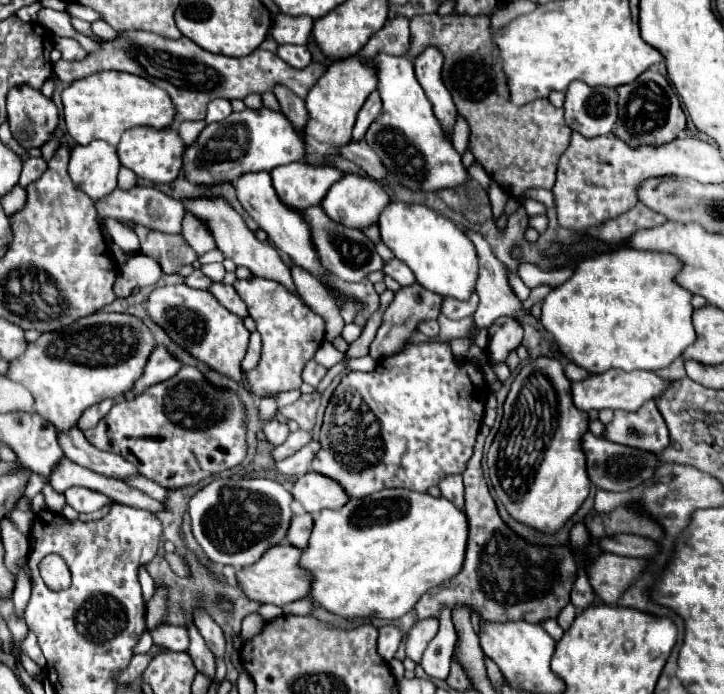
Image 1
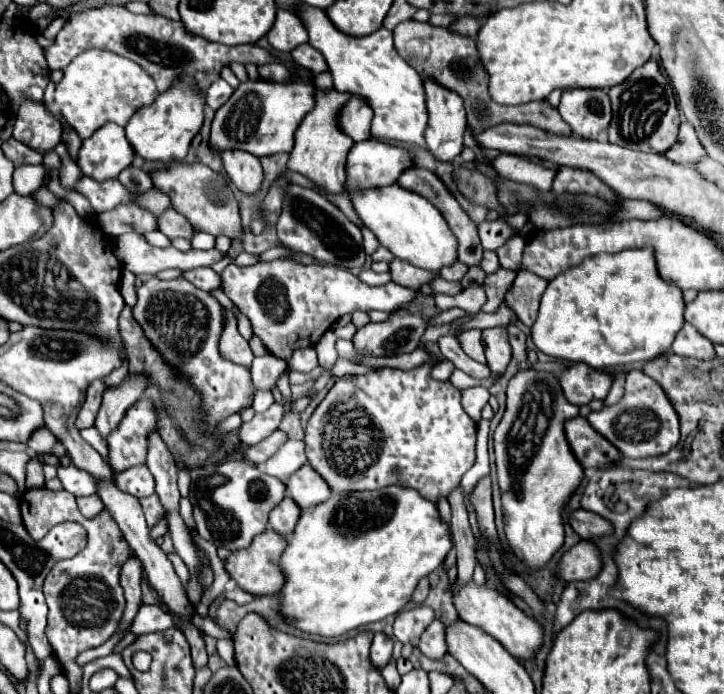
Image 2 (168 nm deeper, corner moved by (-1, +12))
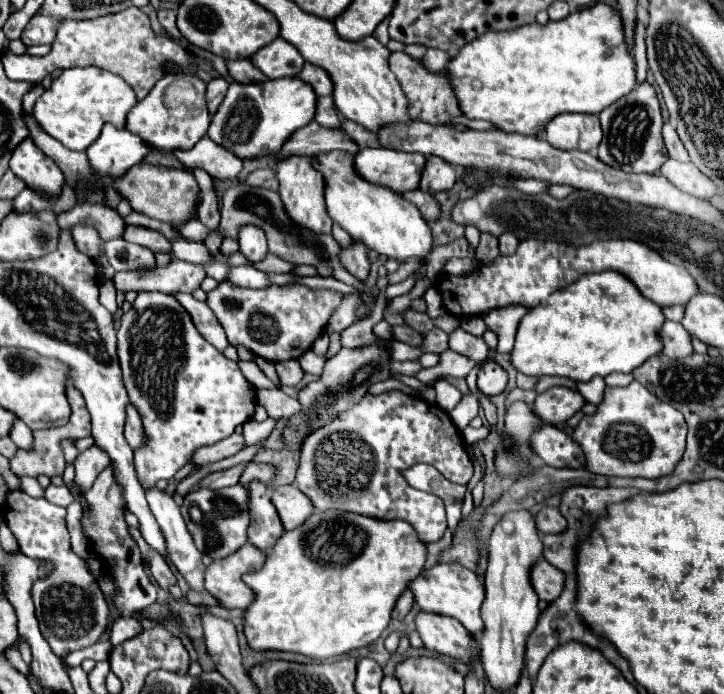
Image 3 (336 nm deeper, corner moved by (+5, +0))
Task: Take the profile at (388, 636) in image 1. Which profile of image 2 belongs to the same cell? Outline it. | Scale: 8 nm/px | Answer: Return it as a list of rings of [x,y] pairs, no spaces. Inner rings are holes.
[[[377,632],[371,644],[371,662],[377,668],[383,668],[391,658],[391,650],[393,650],[393,640],[387,634]]]

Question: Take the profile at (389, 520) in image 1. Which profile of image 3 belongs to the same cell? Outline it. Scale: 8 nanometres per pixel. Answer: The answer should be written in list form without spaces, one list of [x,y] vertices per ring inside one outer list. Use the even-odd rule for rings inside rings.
[[[325,510],[325,512],[313,512],[301,526],[297,526],[291,532],[283,532],[283,536],[277,540],[277,544],[273,546],[271,552],[267,552],[267,560],[265,564],[243,576],[243,582],[253,590],[255,598],[253,602],[247,606],[245,616],[243,616],[243,632],[247,638],[247,646],[255,652],[265,652],[265,650],[279,650],[279,652],[295,652],[295,654],[303,654],[307,658],[315,658],[315,660],[327,660],[327,658],[335,658],[341,654],[347,654],[355,648],[361,646],[369,646],[373,644],[383,630],[387,628],[389,620],[391,620],[391,610],[393,604],[397,602],[397,596],[407,588],[407,582],[415,576],[421,574],[423,566],[427,560],[427,550],[425,544],[421,544],[421,540],[417,540],[417,532],[413,532],[413,528],[409,528],[409,524],[405,524],[403,520],[389,520],[389,524],[381,524],[381,520],[373,520],[373,518],[365,518],[365,516],[357,516],[353,512],[335,512],[335,510]]]

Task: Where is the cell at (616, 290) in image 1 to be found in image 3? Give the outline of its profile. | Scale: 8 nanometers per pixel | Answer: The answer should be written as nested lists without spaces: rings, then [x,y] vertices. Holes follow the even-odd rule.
[[[601,272],[581,276],[569,288],[555,292],[539,306],[531,308],[517,330],[515,346],[511,350],[511,366],[531,378],[541,376],[565,376],[575,382],[589,382],[593,376],[607,376],[611,372],[629,374],[641,366],[649,356],[661,352],[661,340],[657,340],[657,328],[665,322],[661,306],[645,300],[625,276],[617,272]]]

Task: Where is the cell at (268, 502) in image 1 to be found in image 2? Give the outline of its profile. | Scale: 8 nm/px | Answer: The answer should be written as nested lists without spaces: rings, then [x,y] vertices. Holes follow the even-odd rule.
[[[227,460],[227,462],[217,464],[215,468],[205,466],[205,468],[197,468],[197,470],[191,472],[189,500],[193,504],[193,516],[195,516],[195,522],[197,522],[197,532],[205,540],[213,542],[217,548],[223,546],[231,552],[241,550],[241,548],[249,548],[253,538],[267,530],[269,514],[275,506],[279,506],[283,496],[285,496],[285,484],[279,478],[265,474],[257,466],[251,466],[243,460]]]

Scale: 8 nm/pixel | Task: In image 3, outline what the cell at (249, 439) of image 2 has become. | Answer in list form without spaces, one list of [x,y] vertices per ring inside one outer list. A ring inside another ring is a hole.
[[[233,434],[217,444],[211,444],[211,446],[203,446],[199,448],[197,452],[193,452],[191,456],[191,464],[195,468],[201,468],[205,464],[211,464],[211,462],[217,462],[217,460],[223,460],[223,458],[229,458],[233,454],[237,454],[239,450],[243,448],[243,436],[241,434]]]

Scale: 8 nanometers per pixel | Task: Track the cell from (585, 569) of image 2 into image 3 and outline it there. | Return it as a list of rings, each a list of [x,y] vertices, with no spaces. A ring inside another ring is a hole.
[[[539,560],[531,568],[531,586],[537,592],[537,596],[545,602],[553,602],[563,588],[565,576],[563,572],[557,572],[553,566],[545,564],[545,560]]]

